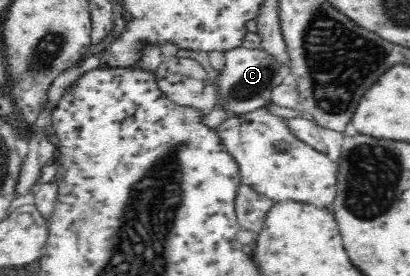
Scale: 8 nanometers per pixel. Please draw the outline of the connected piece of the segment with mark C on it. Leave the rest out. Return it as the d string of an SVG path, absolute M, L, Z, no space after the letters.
M240 46L229 50L225 52L225 66L215 74L217 108L237 115L266 107L270 103L271 90L282 84L289 74L289 65L278 64L260 48L251 49Z

